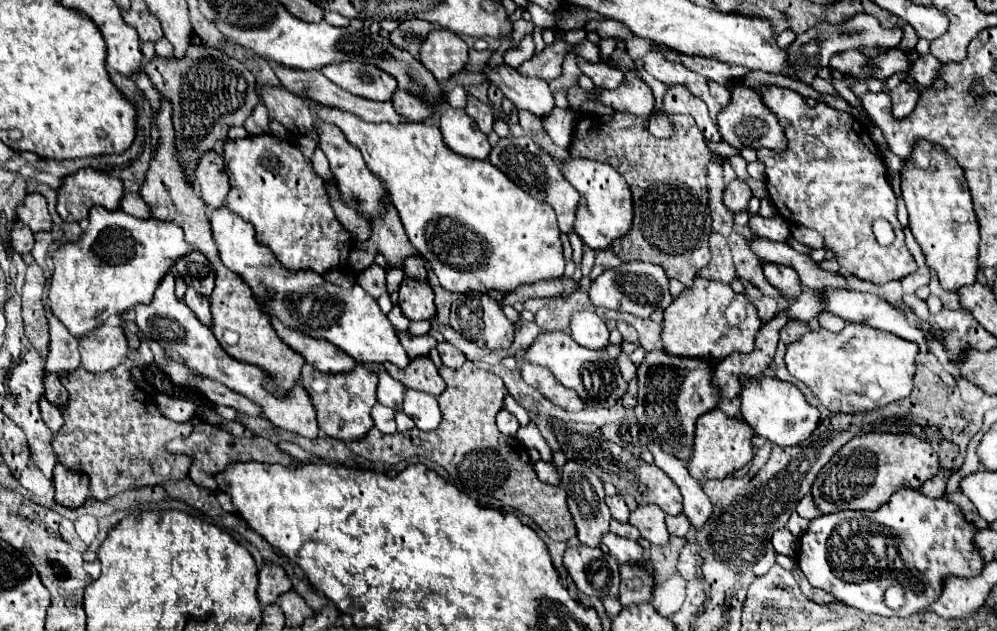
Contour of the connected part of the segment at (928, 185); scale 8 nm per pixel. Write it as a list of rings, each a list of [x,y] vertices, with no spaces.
[[[924,138],[916,140],[910,154],[900,170],[902,198],[910,212],[910,230],[944,290],[956,292],[960,286],[976,282],[978,272],[980,232],[966,176],[960,164],[942,146]]]

